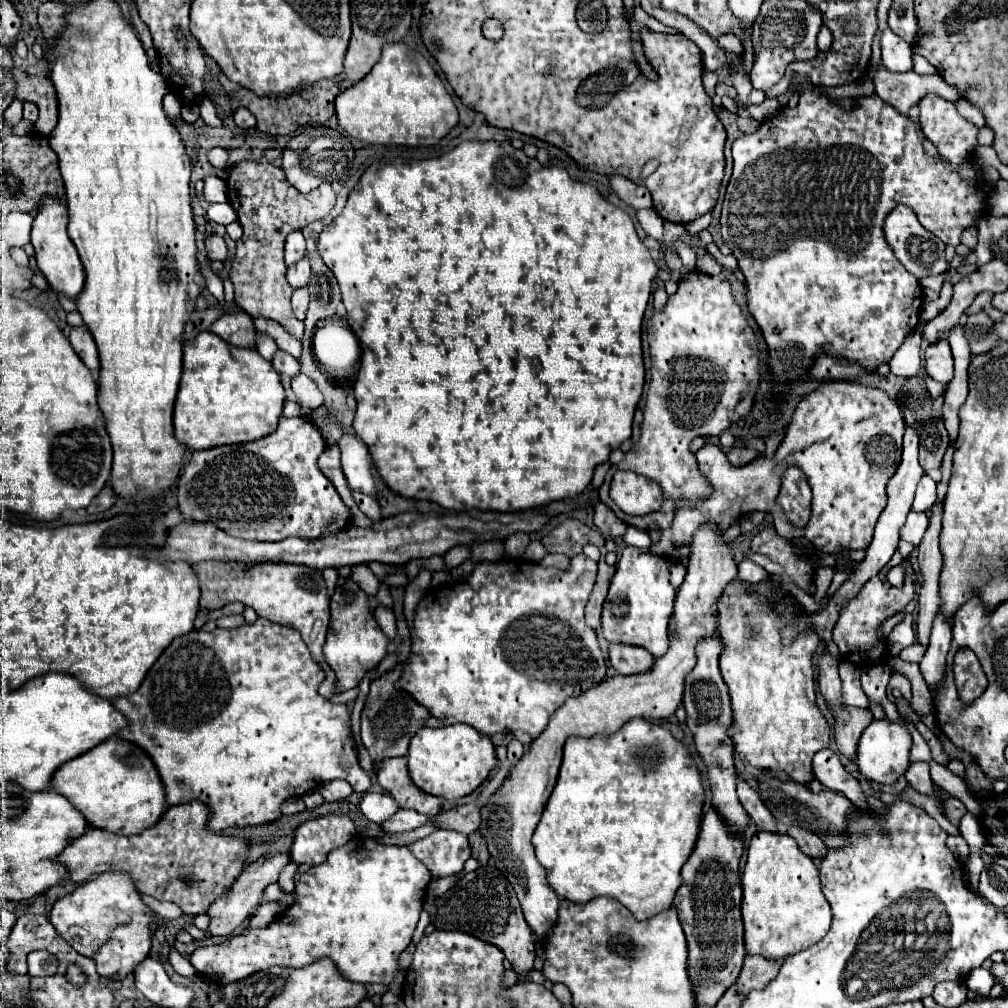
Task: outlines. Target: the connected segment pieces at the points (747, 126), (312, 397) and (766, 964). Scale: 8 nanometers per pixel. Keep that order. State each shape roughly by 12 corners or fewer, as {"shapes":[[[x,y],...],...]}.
{"shapes":[[[737,116],[736,123],[744,134],[754,133],[760,125],[752,118]],[[305,375],[291,377],[297,403],[303,409],[323,405],[317,385]],[[747,955],[739,993],[765,989],[784,959]]]}

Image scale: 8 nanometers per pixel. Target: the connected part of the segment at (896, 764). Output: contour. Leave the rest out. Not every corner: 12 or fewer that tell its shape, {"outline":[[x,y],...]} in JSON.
{"outline":[[875,719],[861,735],[859,771],[891,785],[907,771],[911,733]]}

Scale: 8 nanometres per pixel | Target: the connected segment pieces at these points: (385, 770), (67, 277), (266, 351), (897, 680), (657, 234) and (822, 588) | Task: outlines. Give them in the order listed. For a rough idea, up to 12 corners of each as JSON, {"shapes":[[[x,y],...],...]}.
{"shapes":[[[405,757],[381,761],[377,781],[399,807],[435,817],[443,809],[409,777]],[[41,199],[31,245],[53,291],[77,299],[85,271],[67,203]],[[255,333],[255,349],[265,357],[273,359],[277,343],[261,333]],[[893,671],[889,687],[899,689],[903,699],[911,703],[909,679]],[[639,209],[637,221],[653,239],[663,237],[663,219],[655,209]],[[821,567],[814,576],[813,596],[820,601],[826,595],[834,574],[832,567]]]}

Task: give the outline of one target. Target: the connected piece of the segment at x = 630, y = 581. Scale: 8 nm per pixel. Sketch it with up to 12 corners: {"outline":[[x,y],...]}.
{"outline":[[625,547],[603,605],[605,641],[661,657],[675,589],[667,561]]}

